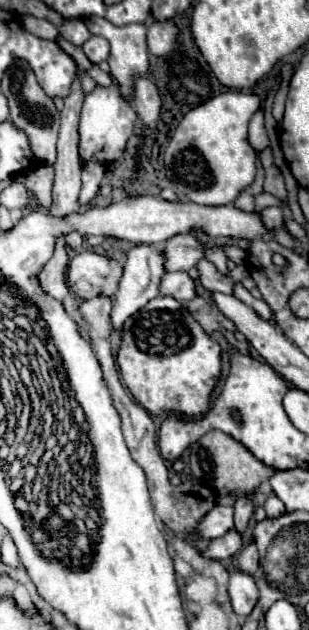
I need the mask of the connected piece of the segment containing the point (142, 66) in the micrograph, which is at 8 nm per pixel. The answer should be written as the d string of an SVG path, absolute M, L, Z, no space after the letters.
M87 16L83 22L91 34L99 34L109 40L111 54L107 62L111 66L111 76L121 86L129 88L127 98L131 98L133 80L145 76L149 70L147 42L145 42L147 26L145 24L115 26L99 16Z

